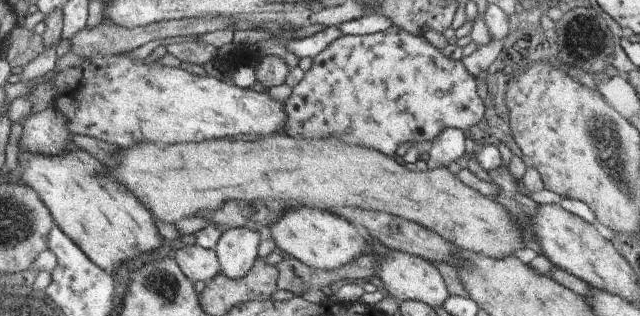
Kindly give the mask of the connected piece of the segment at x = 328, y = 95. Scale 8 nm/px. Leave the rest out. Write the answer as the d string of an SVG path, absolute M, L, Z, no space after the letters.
M397 24L394 27L390 27L387 31L380 31L374 34L344 35L336 42L333 42L321 55L313 59L313 62L312 68L305 73L304 78L293 88L292 95L286 100L287 113L290 115L291 122L287 129L283 130L282 136L288 135L299 141L310 141L313 143L315 141L320 142L321 140L338 139L340 142L348 143L349 145L376 149L391 157L396 157L396 152L398 152L401 144L406 144L406 142L416 144L418 142L426 142L426 140L434 142L440 134L450 128L461 128L468 131L468 128L472 128L476 124L480 125L487 114L487 102L482 100L476 78L468 72L468 68L461 61L456 61L456 72L454 72L454 60L448 58L441 49L438 50L426 36L416 34L404 27L399 27Z

